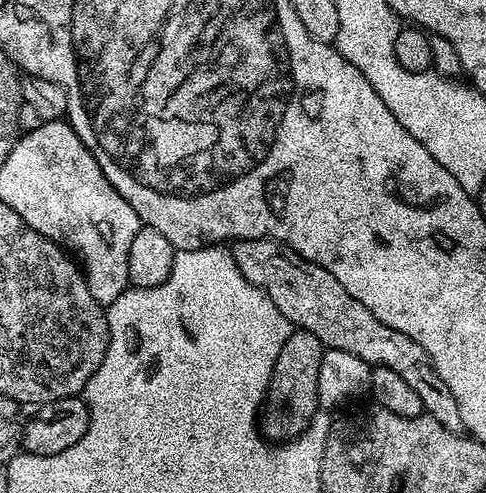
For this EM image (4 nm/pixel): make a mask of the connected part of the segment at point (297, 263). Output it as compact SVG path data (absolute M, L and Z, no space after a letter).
M267 238L235 241L230 251L241 274L267 294L289 324L301 332L317 336L325 349L337 348L346 354L354 354L354 358L362 358L362 362L402 374L402 379L416 391L418 398L422 398L427 415L442 422L446 430L464 432L458 402L454 402L454 394L450 394L450 386L442 382L438 370L434 370L426 350L422 350L414 338L406 338L406 334L390 330L386 322L378 322L378 318L374 318L358 298L346 294L346 286L342 286L330 270L322 270L322 266L302 259L290 246Z

